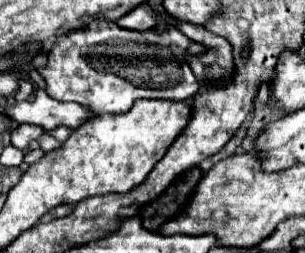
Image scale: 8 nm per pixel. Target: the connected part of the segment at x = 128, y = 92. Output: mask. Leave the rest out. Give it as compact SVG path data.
M96 18L96 22L88 22L84 30L70 30L68 34L58 36L56 44L48 50L46 64L40 66L38 72L46 82L46 92L58 101L78 102L87 107L87 100L96 95L96 100L100 100L100 114L124 114L138 98L192 100L200 90L200 82L186 62L186 52L190 56L200 56L204 46L192 42L188 36L176 30L176 26L164 28L162 32L156 32L156 28L138 32L120 28L116 22L100 22L100 18Z

